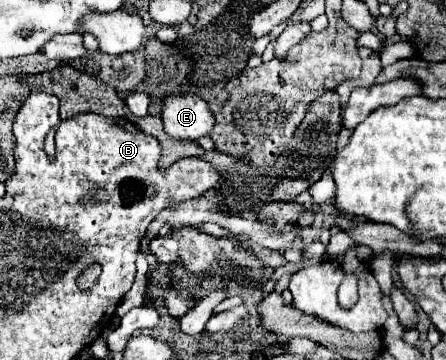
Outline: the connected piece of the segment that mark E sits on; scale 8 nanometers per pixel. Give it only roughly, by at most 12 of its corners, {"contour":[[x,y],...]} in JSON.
{"contour":[[199,95],[165,97],[165,133],[197,141],[215,127]]}

